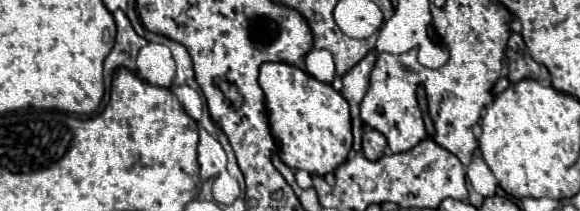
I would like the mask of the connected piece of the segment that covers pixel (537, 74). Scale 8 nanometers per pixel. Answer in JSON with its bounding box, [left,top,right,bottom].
[506,32,550,82]

